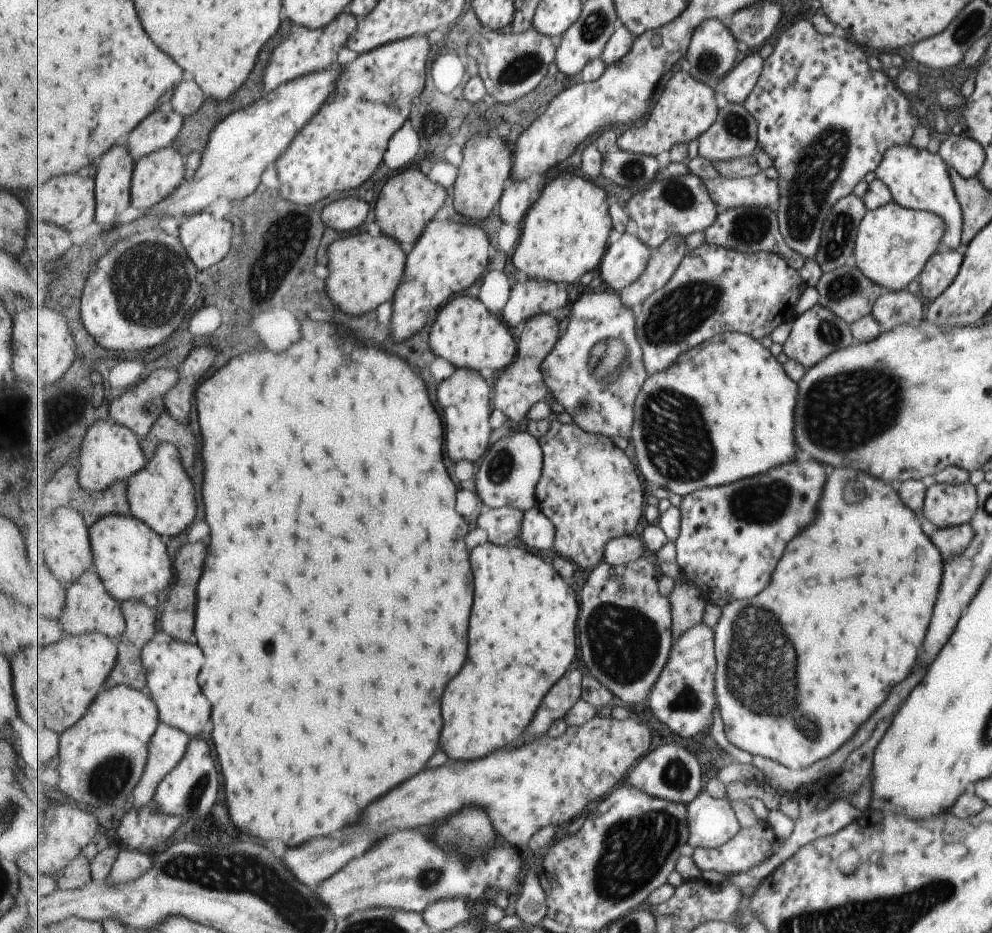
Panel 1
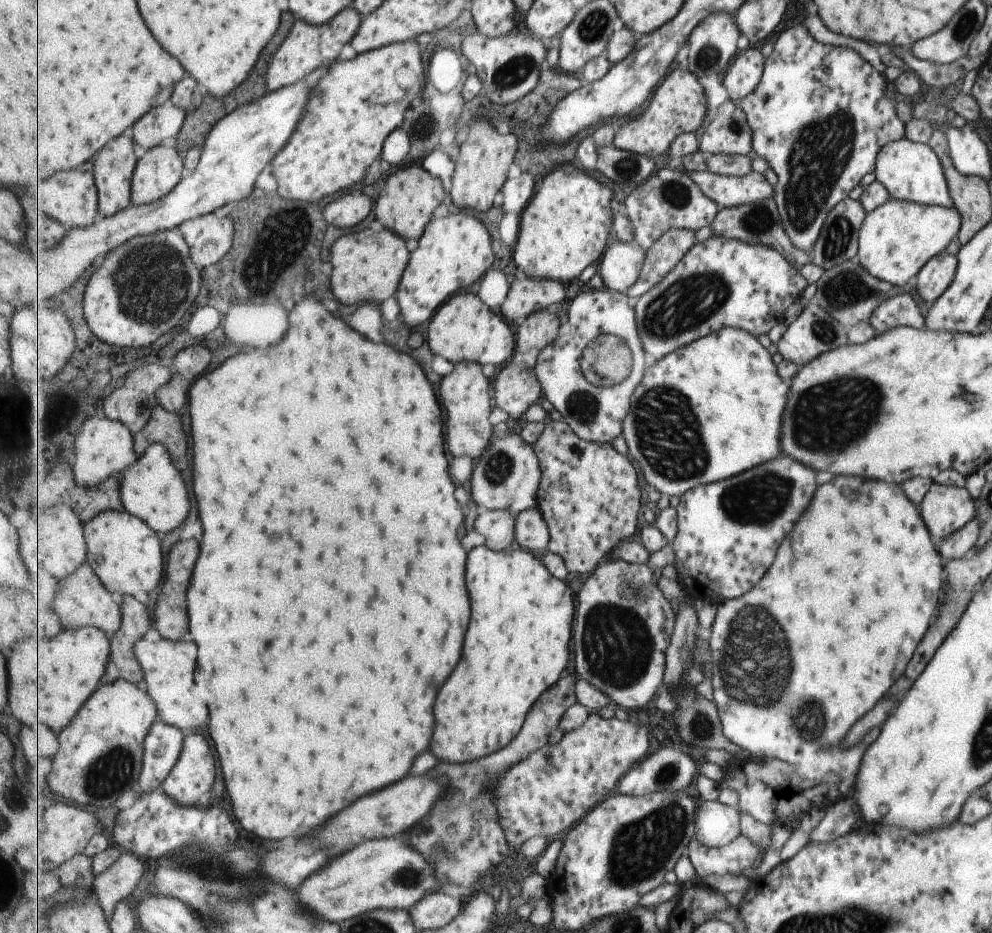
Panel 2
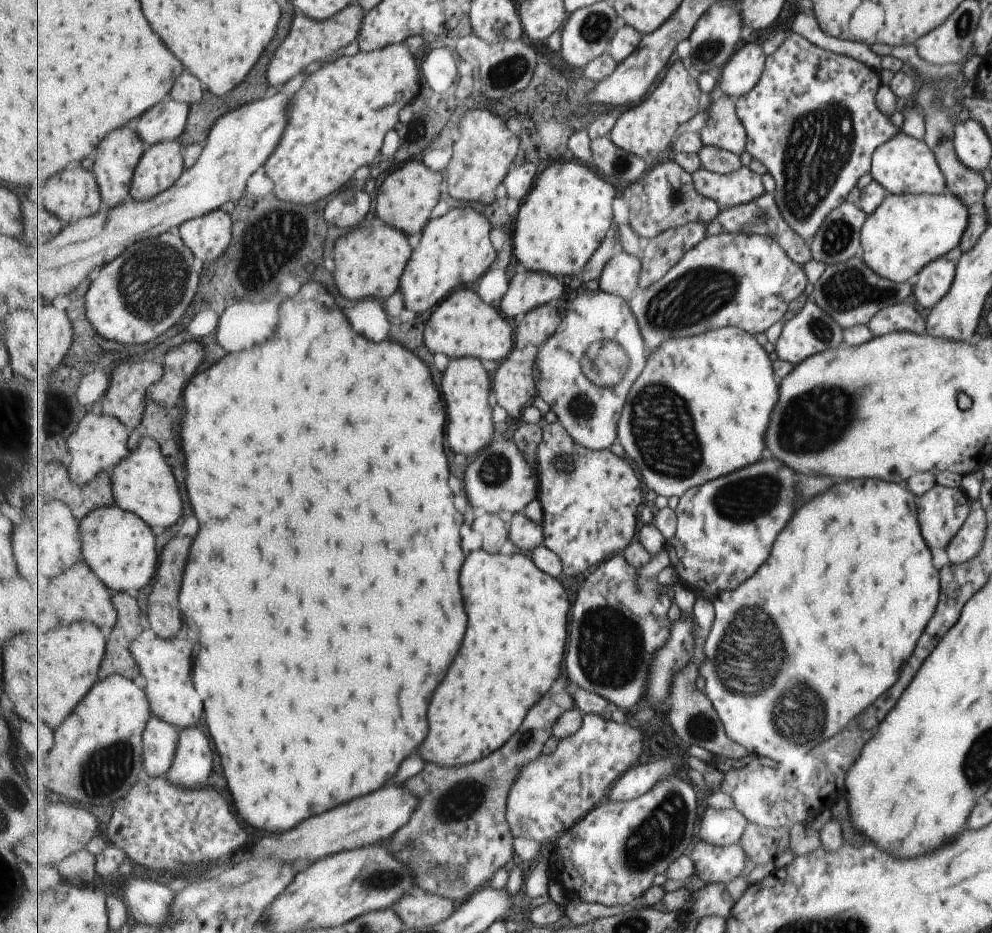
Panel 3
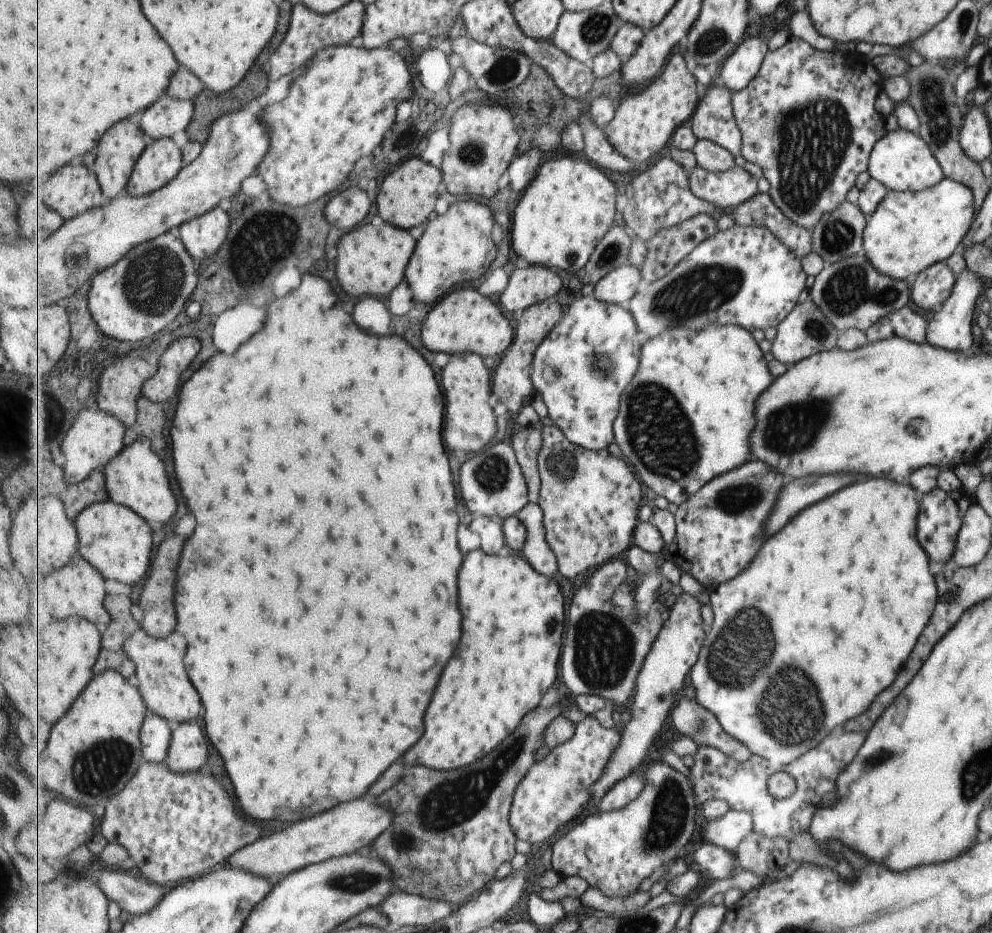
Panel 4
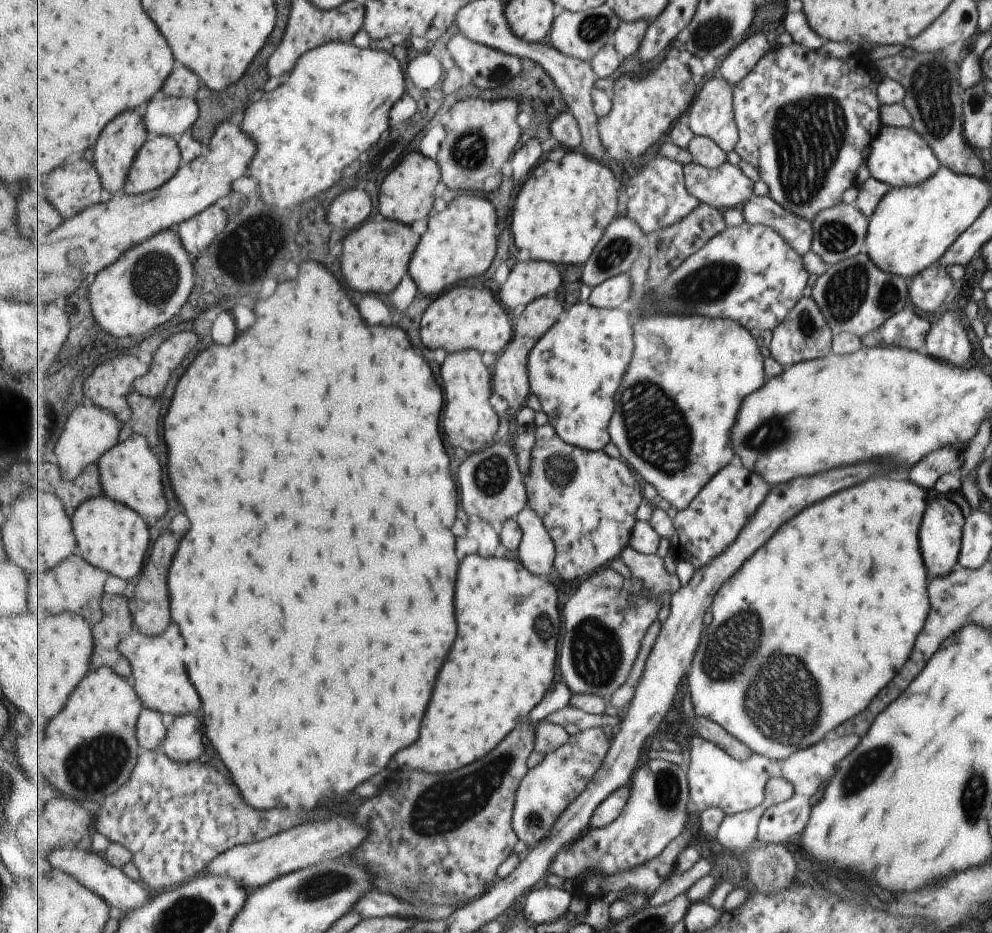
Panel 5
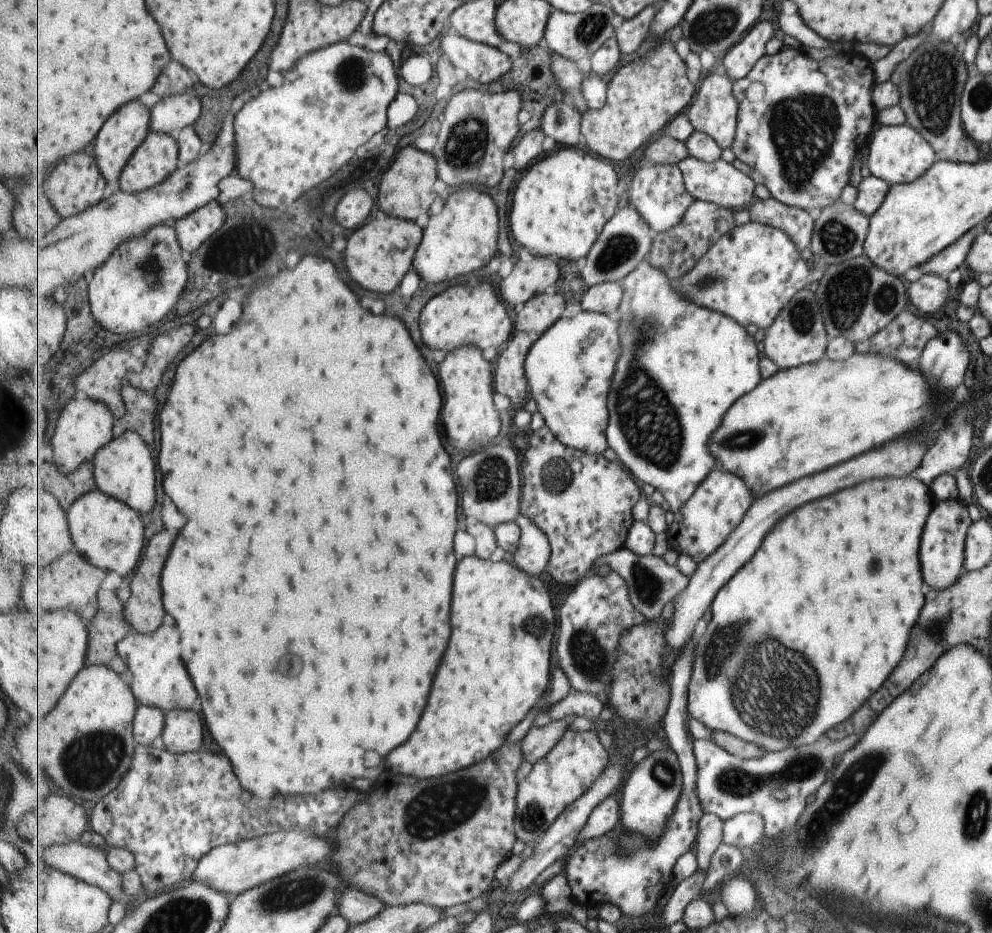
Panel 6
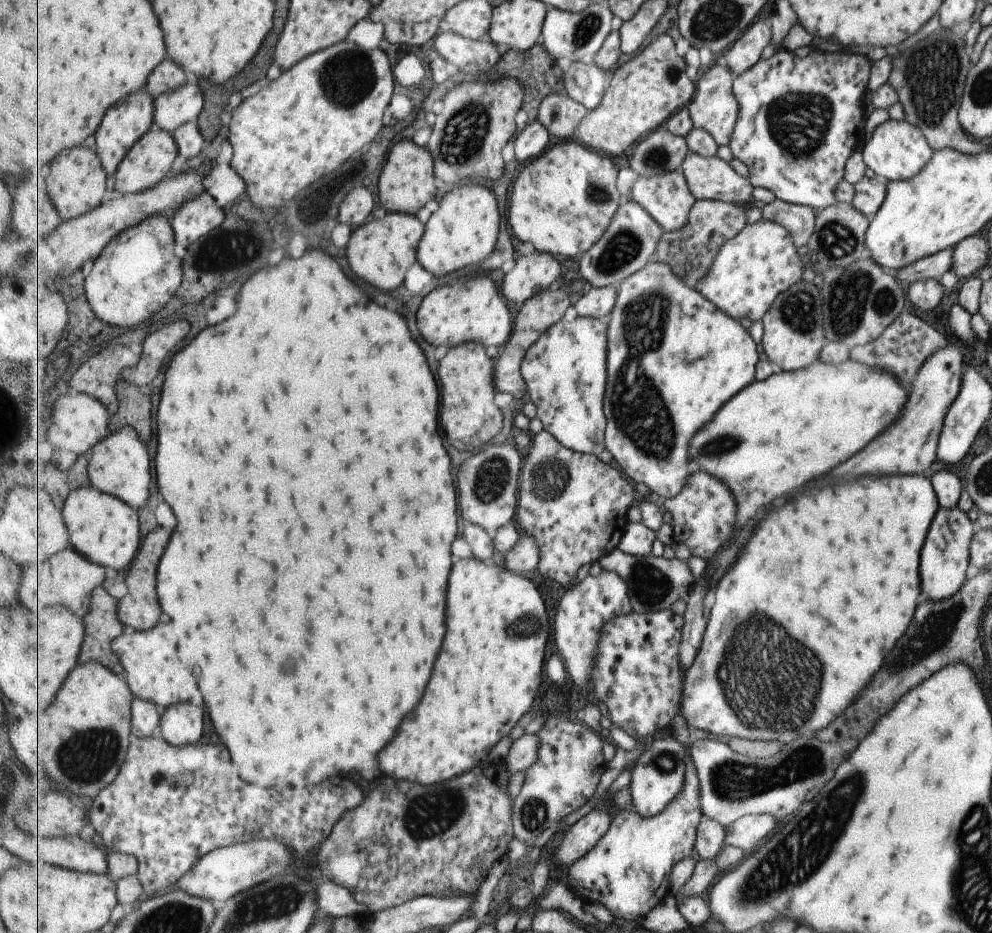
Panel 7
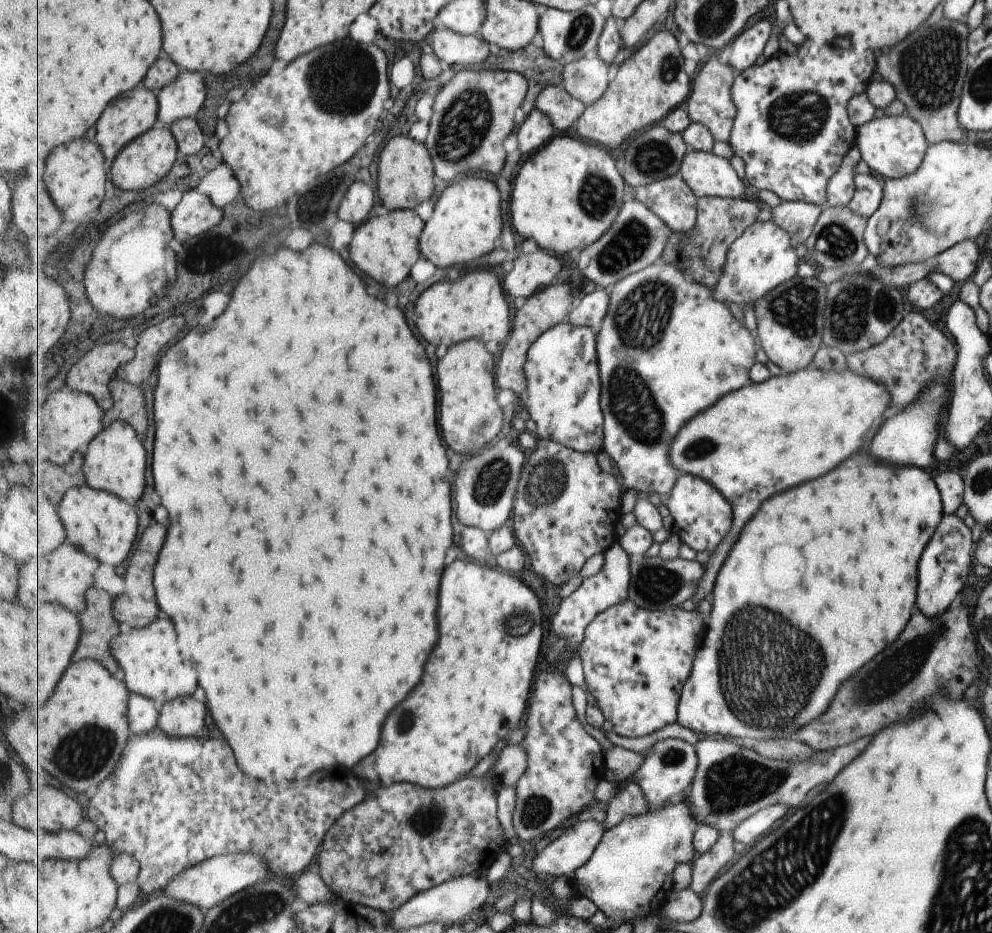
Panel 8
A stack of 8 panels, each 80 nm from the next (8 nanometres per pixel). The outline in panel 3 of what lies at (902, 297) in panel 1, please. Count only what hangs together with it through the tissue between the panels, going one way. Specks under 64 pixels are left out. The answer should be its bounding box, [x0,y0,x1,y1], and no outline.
[866,300,925,337]

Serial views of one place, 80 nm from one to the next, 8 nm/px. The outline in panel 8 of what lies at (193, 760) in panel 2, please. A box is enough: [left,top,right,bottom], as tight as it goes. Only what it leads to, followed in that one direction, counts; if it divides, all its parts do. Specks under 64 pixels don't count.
[158,698,207,737]

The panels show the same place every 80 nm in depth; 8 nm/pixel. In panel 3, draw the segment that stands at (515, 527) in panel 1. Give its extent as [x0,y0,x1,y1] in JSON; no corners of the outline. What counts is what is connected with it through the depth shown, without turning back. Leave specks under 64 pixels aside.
[473,513,510,554]

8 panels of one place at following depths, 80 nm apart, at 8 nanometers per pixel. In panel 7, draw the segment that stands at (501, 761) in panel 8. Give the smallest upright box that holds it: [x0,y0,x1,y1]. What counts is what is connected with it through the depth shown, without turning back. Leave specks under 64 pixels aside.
[505,734,538,776]

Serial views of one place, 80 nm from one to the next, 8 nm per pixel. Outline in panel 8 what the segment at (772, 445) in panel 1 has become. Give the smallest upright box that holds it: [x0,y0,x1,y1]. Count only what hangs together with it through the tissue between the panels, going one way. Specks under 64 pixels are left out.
[597,262,755,495]

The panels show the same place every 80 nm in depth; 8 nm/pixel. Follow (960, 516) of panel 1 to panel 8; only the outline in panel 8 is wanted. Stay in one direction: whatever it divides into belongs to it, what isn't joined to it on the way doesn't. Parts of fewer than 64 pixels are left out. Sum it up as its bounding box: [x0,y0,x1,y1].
[917,514,973,618]

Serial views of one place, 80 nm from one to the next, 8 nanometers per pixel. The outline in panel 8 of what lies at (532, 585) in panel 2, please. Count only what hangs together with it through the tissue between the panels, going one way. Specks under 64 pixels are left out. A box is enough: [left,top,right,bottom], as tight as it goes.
[357,560,543,789]

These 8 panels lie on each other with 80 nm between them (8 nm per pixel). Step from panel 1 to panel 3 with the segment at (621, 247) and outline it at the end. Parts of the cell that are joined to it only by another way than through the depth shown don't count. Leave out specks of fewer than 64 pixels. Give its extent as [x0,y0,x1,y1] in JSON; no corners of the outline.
[599,251,642,301]

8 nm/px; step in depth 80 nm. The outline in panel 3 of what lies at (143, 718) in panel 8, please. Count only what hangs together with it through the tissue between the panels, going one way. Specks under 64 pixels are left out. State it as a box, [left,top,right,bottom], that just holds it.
[143,715,180,776]

